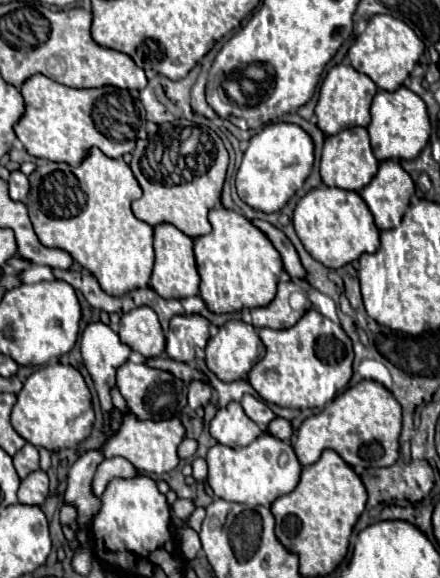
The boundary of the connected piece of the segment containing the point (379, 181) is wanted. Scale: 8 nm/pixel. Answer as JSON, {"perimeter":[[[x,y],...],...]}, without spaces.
{"perimeter":[[[391,159],[381,161],[377,175],[367,187],[361,189],[361,197],[371,209],[379,229],[393,229],[401,223],[413,193],[413,179],[397,161]]]}

